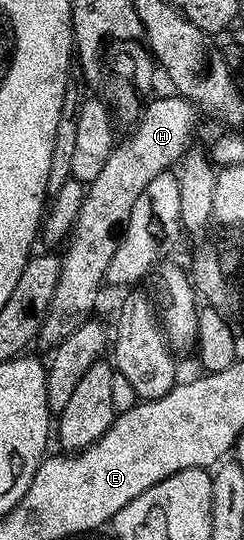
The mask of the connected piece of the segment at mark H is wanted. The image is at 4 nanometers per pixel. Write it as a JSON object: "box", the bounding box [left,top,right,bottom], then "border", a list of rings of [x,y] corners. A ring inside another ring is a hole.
{"box":[39,97,196,347],"border":[[[152,97],[151,103],[142,107],[141,113],[134,123],[131,135],[120,141],[105,160],[97,180],[86,187],[86,194],[80,206],[79,218],[66,243],[67,255],[62,255],[59,264],[59,280],[57,289],[50,301],[46,318],[39,329],[40,344],[54,347],[58,342],[67,339],[85,321],[92,317],[92,310],[97,302],[101,284],[107,279],[109,260],[113,260],[113,252],[117,252],[119,240],[129,216],[133,212],[133,204],[137,196],[149,180],[168,173],[180,161],[192,145],[191,137],[195,134],[196,107],[186,98]]]}

